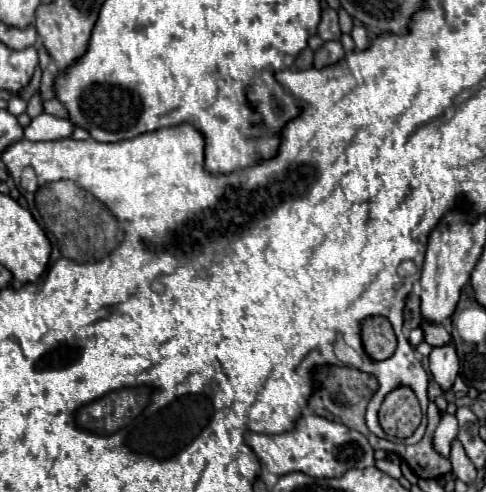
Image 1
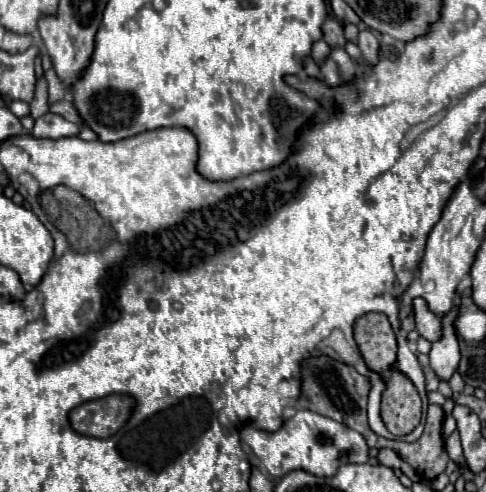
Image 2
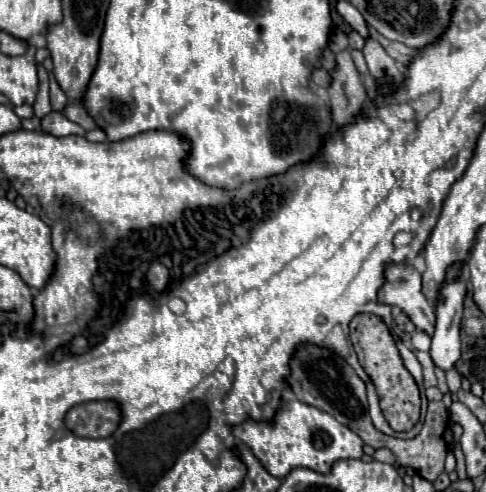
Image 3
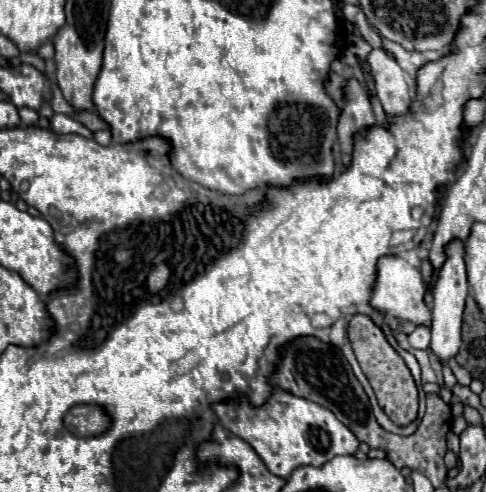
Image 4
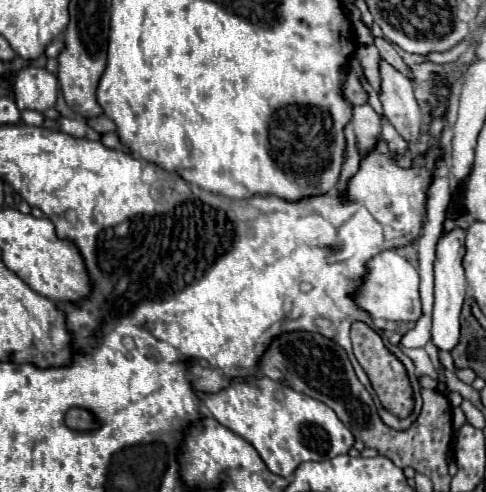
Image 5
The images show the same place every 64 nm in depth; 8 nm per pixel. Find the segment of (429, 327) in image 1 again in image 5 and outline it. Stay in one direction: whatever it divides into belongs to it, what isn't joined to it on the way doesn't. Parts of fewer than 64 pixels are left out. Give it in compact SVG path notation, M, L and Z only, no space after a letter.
M382 250L366 264L366 274L354 292L356 306L366 310L372 320L394 320L394 322L416 322L420 318L420 276L418 276L417 263L402 258L396 250Z

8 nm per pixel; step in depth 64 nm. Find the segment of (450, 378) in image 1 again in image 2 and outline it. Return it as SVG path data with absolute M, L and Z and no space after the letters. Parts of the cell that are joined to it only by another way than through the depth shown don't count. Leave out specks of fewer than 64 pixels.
M454 304L450 312L442 316L442 336L440 340L432 342L430 350L430 366L442 380L450 380L460 362L460 344L454 328L456 316L458 316L458 304Z

